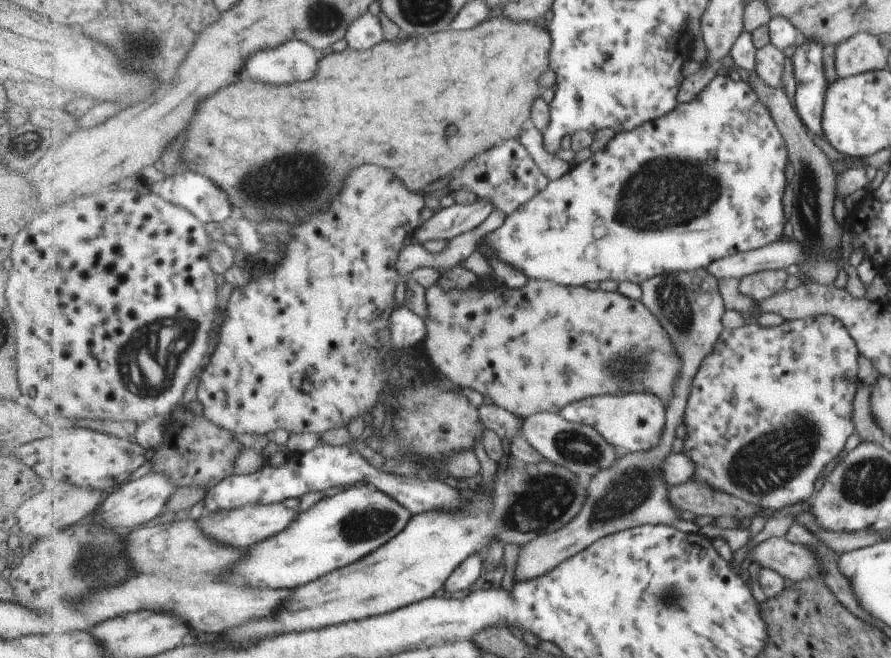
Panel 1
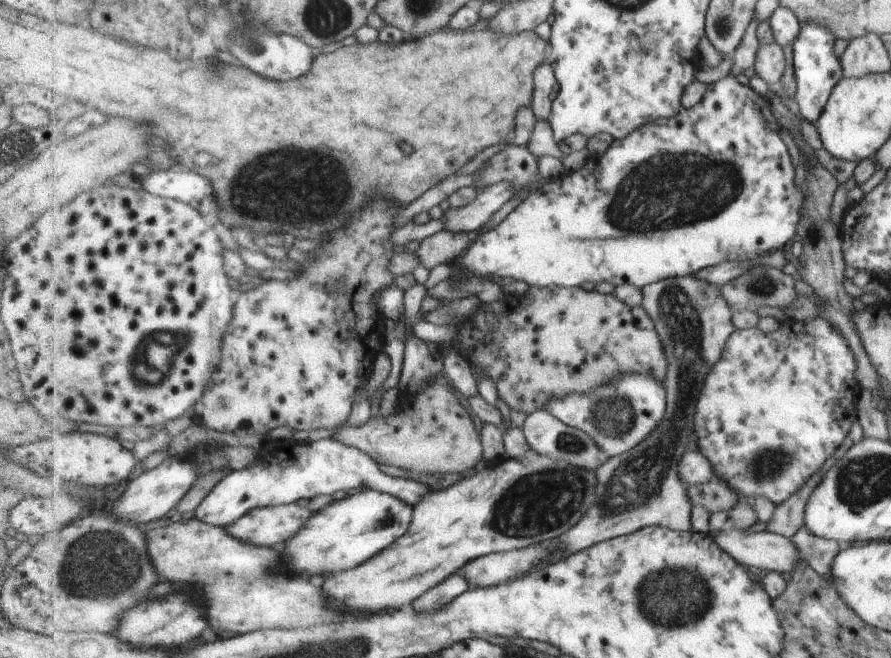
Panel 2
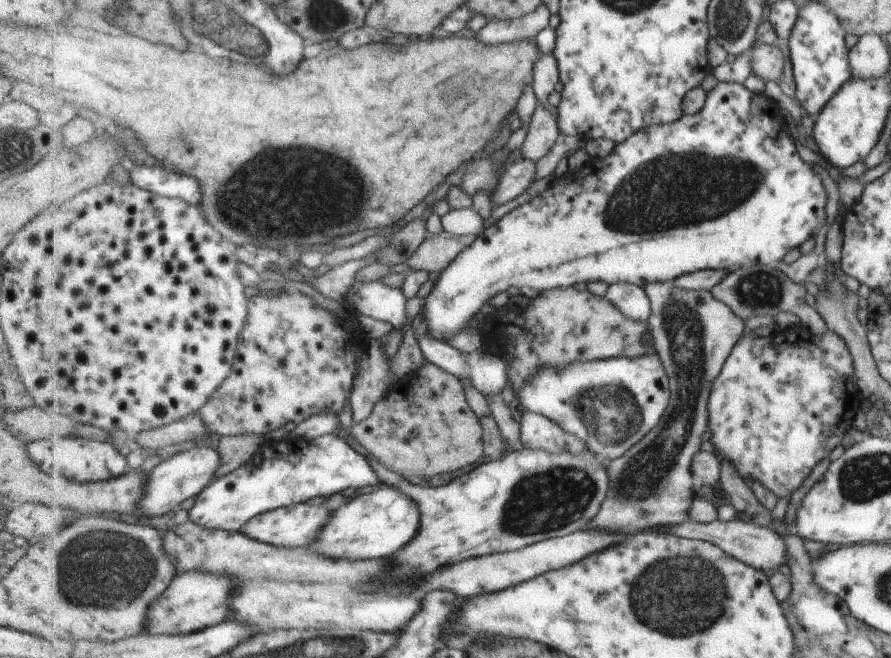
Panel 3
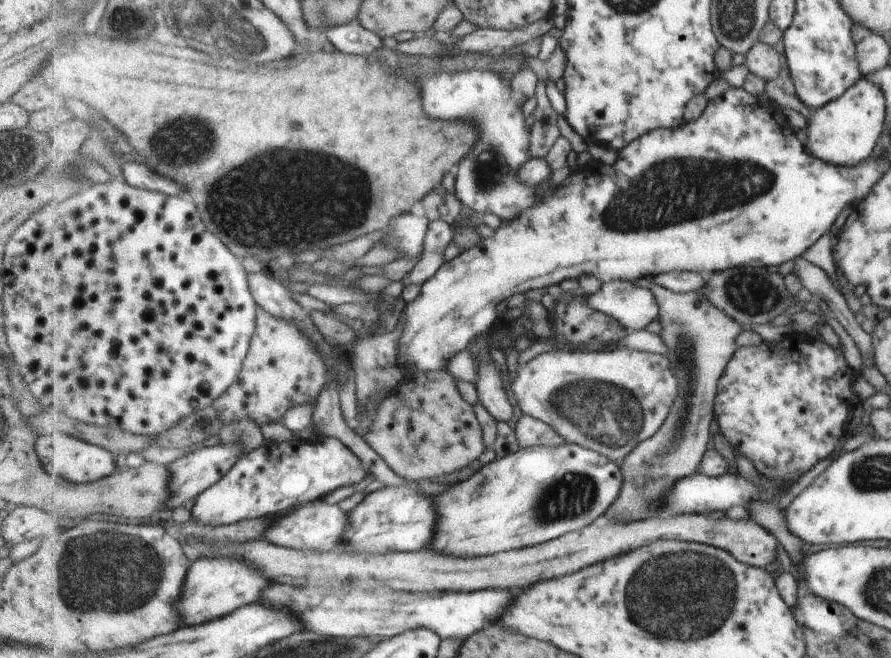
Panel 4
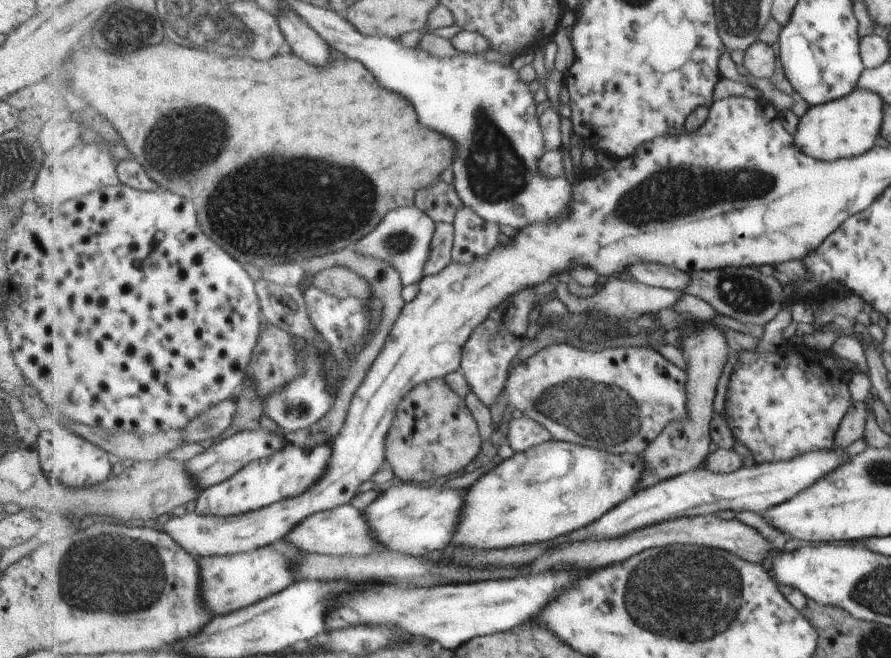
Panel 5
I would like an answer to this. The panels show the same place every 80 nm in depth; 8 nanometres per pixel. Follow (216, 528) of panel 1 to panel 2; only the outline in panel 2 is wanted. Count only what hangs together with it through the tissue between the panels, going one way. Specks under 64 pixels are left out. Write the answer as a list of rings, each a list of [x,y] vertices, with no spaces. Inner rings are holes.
[[[291,503],[274,507],[257,507],[224,526],[232,537],[255,546],[283,545],[307,527],[313,512],[309,507]]]

